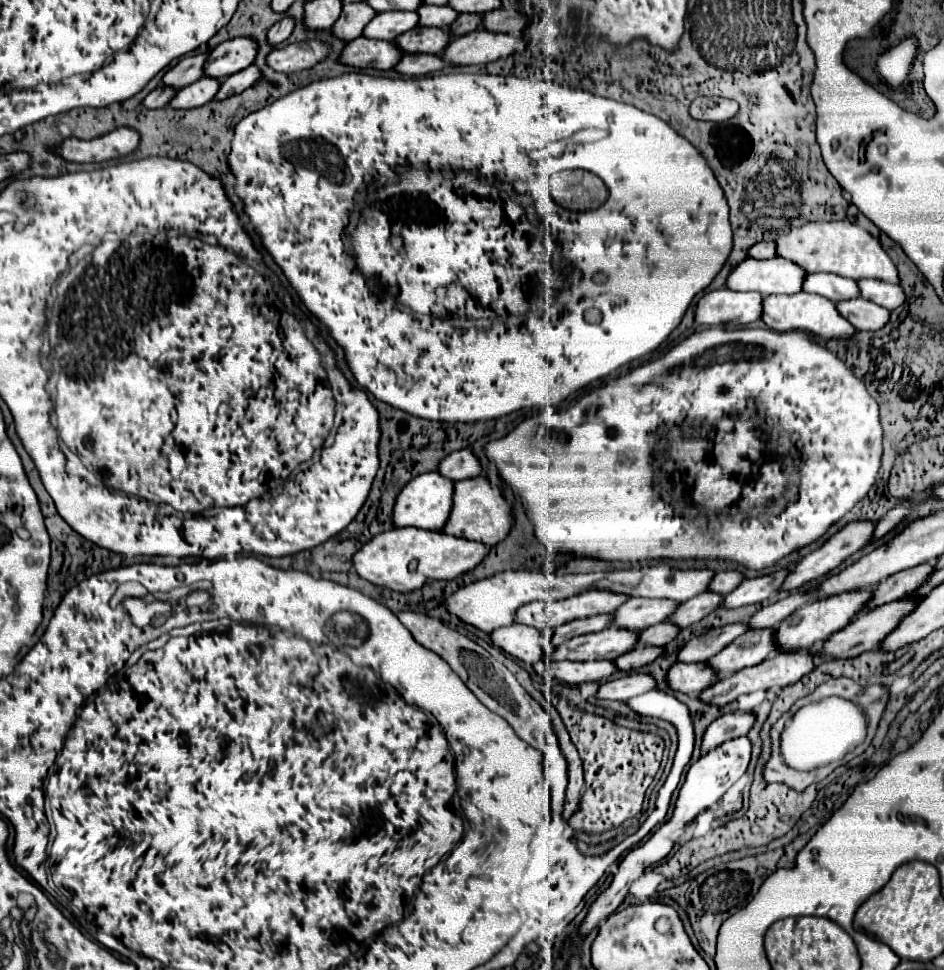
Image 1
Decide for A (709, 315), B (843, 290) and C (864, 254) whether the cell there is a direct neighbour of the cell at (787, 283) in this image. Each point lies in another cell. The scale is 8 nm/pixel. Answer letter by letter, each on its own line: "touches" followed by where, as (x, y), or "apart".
A: touches (744, 291)
B: touches (802, 282)
C: touches (793, 262)

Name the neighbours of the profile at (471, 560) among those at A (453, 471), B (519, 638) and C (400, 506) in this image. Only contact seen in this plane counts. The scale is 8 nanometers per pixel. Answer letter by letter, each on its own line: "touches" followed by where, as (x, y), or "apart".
A: apart
B: apart
C: touches (417, 527)

